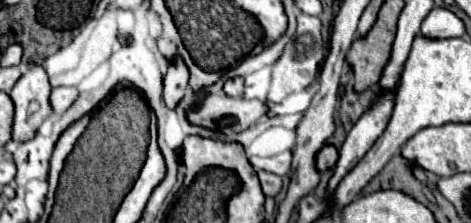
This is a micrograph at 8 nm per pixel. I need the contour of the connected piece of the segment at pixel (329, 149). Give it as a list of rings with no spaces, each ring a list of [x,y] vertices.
[[[325,145],[325,147],[317,153],[317,157],[315,157],[315,167],[317,167],[317,171],[319,171],[319,173],[323,173],[323,171],[327,171],[327,169],[335,167],[337,157],[339,157],[337,149],[335,149],[333,145]]]

